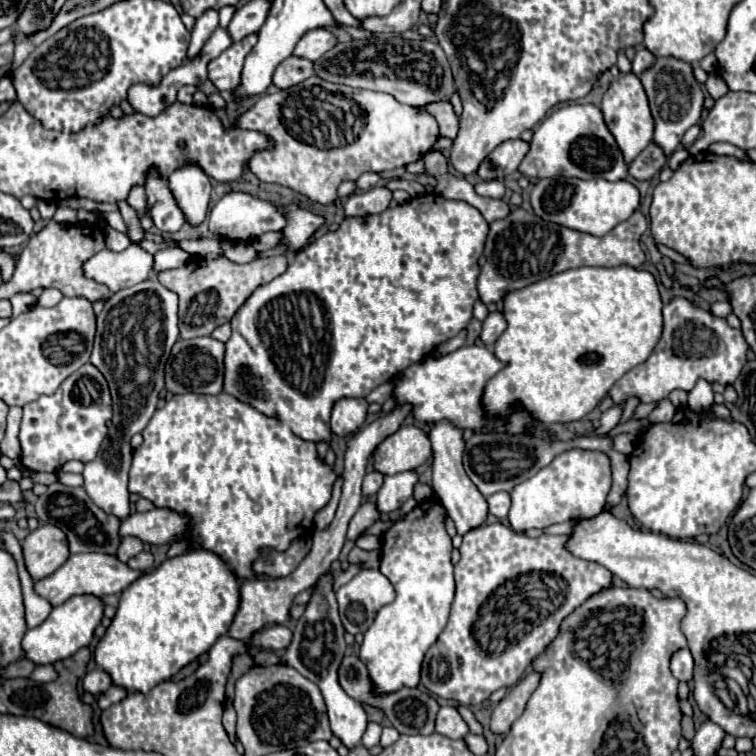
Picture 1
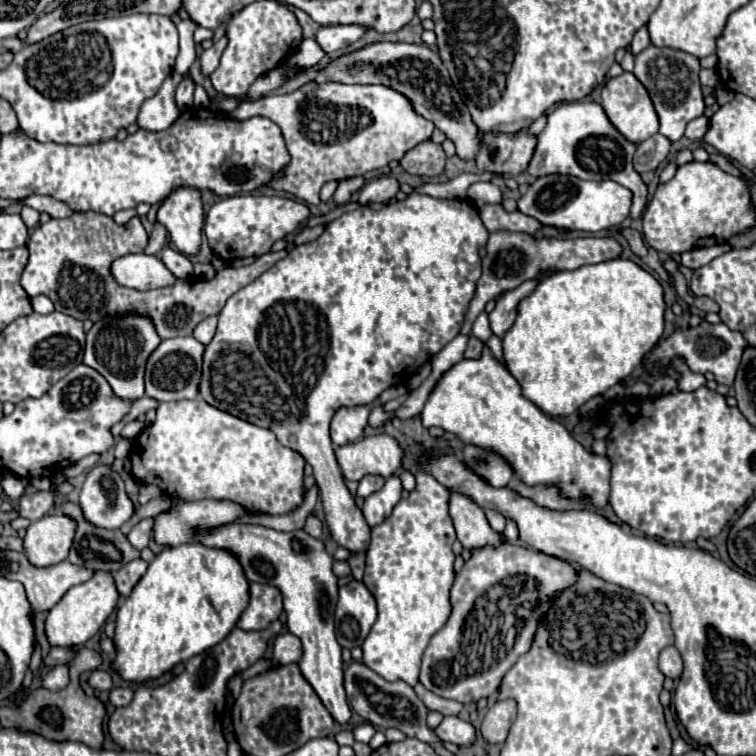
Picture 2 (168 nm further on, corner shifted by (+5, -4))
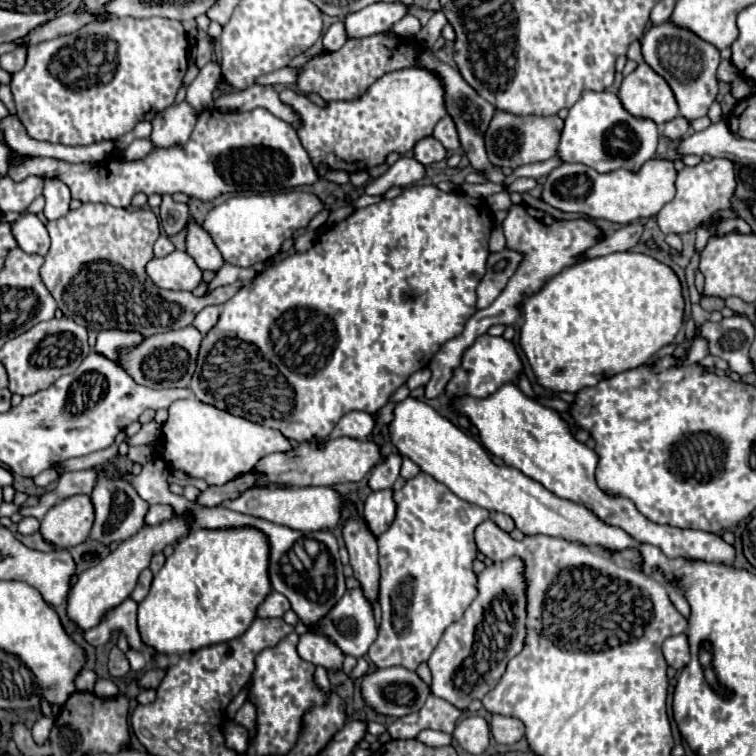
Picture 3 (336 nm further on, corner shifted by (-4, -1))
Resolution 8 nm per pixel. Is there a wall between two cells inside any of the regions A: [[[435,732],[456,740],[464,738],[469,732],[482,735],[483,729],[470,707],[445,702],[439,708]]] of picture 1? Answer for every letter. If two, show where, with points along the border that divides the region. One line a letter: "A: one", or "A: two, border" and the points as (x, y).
A: two, border (455, 705), (454, 708), (468, 726), (469, 731)

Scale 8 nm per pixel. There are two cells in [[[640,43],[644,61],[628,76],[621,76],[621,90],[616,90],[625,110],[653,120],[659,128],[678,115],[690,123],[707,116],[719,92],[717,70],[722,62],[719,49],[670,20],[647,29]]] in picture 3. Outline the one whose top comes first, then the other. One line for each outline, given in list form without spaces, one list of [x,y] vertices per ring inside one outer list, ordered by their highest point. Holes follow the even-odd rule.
[[[670,20],[647,29],[640,43],[644,62],[649,64],[659,76],[663,76],[673,89],[680,115],[690,123],[692,120],[707,116],[719,92],[717,70],[722,62],[719,49],[687,28],[676,26]]]
[[[643,61],[628,76],[621,76],[620,79],[623,84],[621,84],[621,90],[617,89],[616,91],[625,110],[633,114],[633,116],[653,120],[653,123],[661,128],[669,120],[673,120],[673,118],[680,115],[673,89],[663,76],[659,76],[657,72],[654,72],[653,68],[649,67],[649,64]]]

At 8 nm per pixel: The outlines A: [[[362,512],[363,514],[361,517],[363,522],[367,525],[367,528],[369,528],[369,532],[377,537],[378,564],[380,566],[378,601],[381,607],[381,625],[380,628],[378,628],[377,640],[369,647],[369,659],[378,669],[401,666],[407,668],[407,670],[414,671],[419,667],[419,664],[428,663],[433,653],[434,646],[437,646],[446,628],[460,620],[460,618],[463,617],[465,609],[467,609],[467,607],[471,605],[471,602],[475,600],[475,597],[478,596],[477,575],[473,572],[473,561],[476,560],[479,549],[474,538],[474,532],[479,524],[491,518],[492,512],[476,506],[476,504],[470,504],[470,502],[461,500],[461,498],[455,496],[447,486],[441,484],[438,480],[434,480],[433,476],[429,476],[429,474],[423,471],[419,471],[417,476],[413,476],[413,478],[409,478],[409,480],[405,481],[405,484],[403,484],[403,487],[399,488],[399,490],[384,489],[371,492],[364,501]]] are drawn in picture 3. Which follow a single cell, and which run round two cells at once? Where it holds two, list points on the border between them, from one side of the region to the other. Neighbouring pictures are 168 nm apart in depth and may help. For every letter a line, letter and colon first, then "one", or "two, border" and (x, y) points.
A: two, border (392, 490), (391, 494), (395, 505), (394, 518), (388, 527), (377, 537)

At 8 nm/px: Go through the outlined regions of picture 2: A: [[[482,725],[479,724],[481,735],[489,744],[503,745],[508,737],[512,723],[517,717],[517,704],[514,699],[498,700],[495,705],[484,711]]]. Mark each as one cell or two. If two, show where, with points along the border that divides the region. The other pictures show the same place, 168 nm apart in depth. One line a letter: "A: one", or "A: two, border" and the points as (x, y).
A: one

